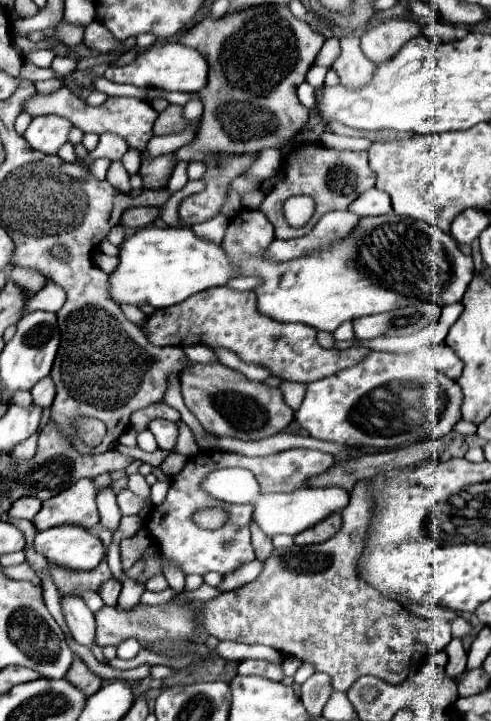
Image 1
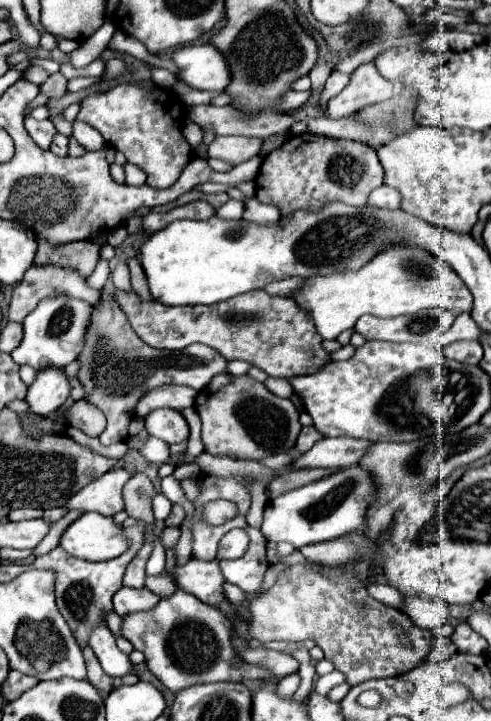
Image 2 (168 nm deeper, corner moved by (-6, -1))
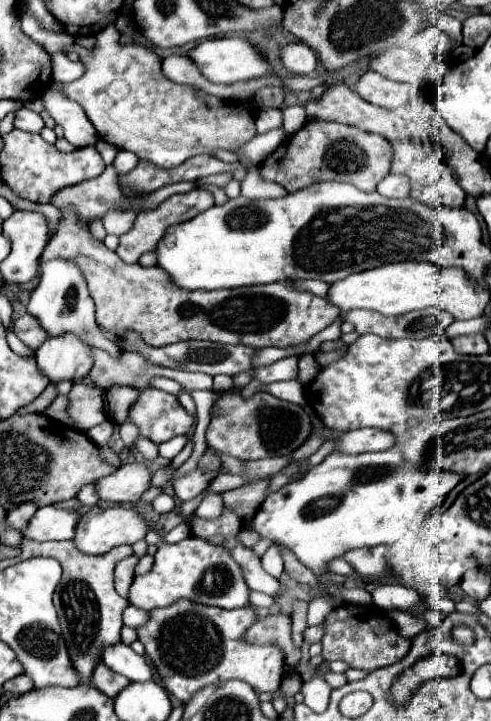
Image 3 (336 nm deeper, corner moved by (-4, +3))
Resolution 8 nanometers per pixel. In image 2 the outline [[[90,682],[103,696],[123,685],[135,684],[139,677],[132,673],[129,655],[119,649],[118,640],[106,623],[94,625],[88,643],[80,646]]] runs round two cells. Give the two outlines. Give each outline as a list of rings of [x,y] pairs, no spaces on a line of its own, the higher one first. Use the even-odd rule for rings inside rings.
[[[106,623],[94,625],[87,645],[90,645],[94,651],[106,675],[119,677],[127,676],[132,672],[133,664],[129,660],[129,655],[119,649],[118,640]]]
[[[87,643],[80,646],[84,661],[87,669],[87,682],[90,682],[98,692],[103,696],[108,696],[112,690],[123,685],[135,684],[139,681],[139,677],[134,673],[130,673],[127,676],[114,677],[106,675],[103,671],[102,665],[99,664],[98,658],[94,655],[94,651]]]

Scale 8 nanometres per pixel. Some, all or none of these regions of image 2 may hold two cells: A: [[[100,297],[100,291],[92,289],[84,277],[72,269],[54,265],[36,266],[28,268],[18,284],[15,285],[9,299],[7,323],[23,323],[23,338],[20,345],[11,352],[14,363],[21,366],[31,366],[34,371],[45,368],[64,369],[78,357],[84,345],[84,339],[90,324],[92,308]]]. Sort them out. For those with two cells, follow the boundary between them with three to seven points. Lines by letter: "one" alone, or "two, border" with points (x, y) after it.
A: two, border (92, 305), (84, 299), (77, 299), (63, 294), (46, 296), (23, 322)

